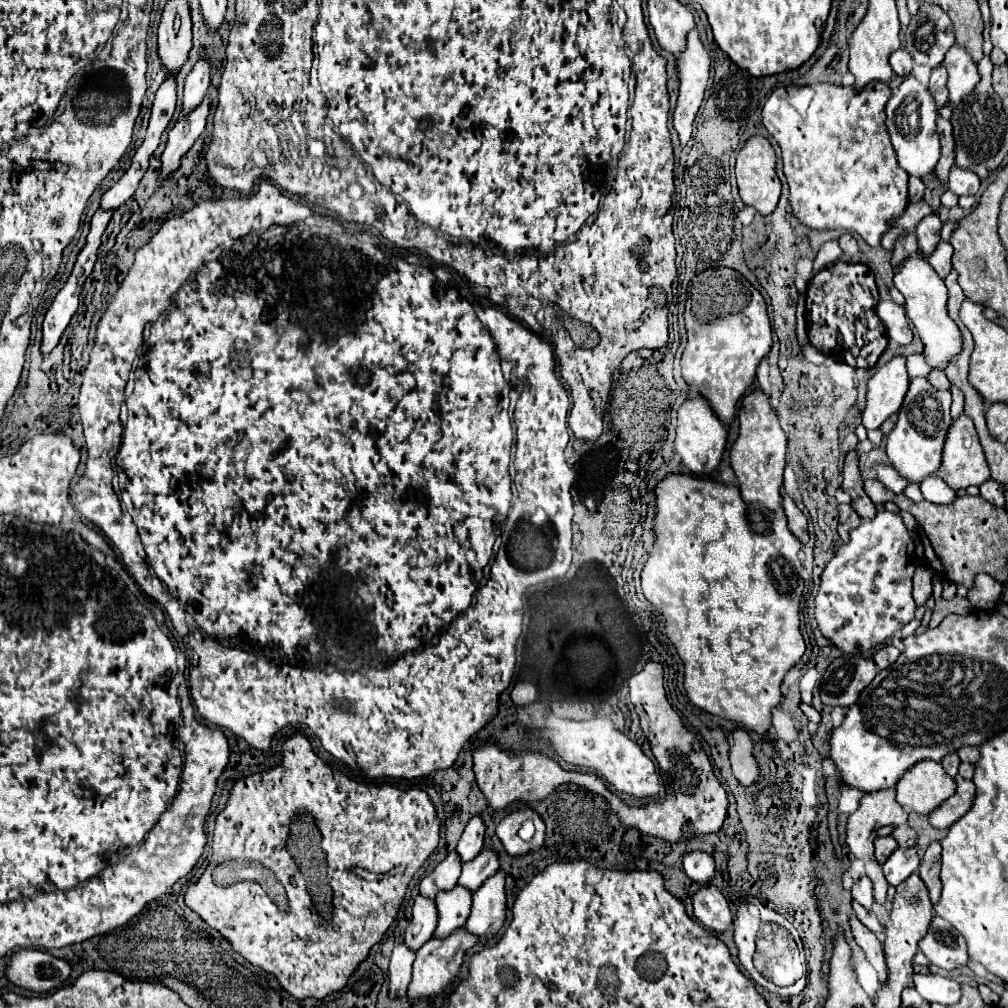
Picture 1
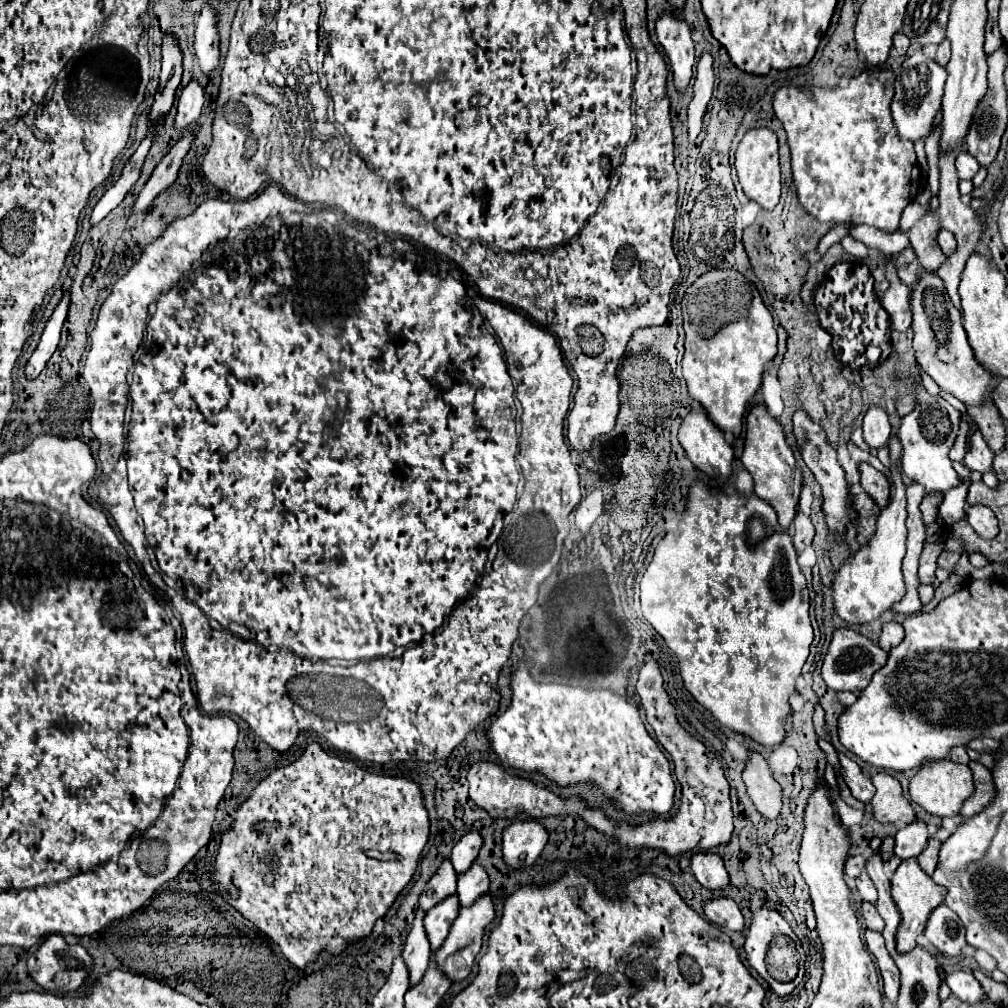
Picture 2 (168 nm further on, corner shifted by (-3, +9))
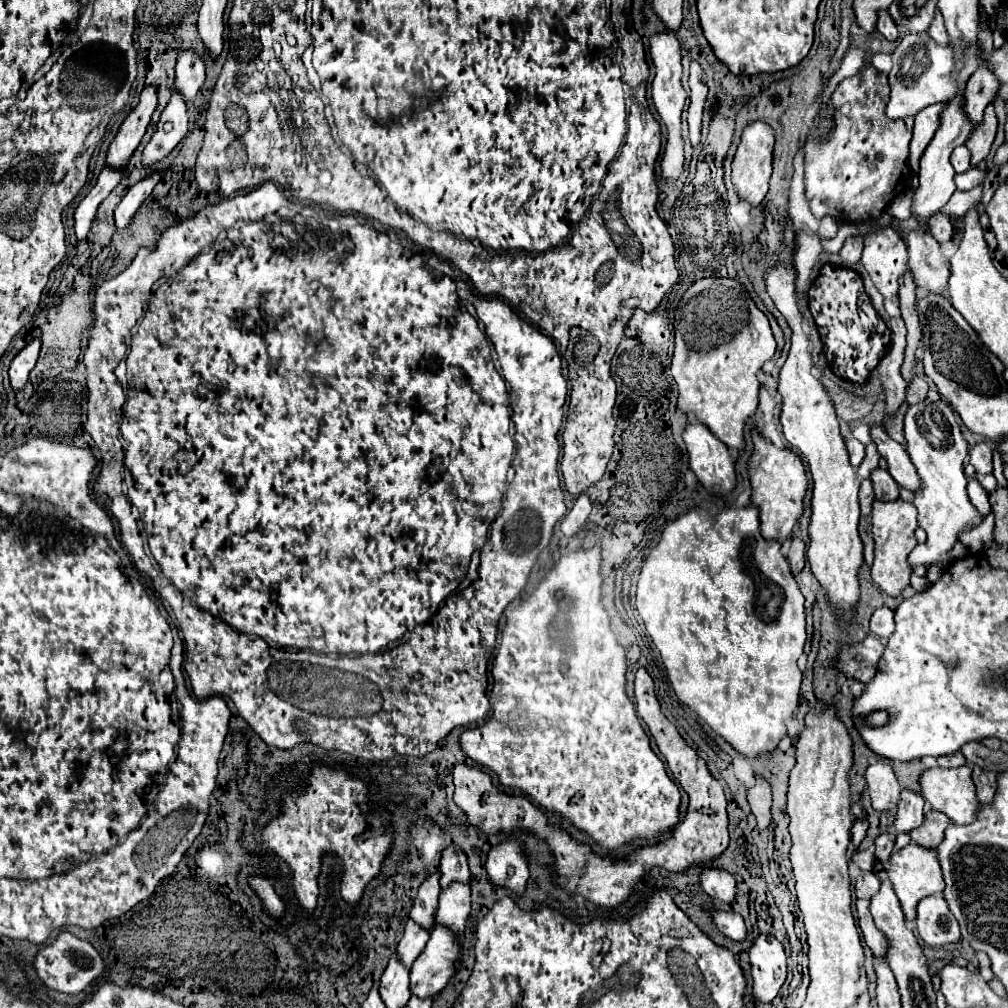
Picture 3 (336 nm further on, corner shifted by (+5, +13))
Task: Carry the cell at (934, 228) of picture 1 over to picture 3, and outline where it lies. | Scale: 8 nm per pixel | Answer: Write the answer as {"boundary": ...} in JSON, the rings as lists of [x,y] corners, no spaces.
{"boundary":[[[920,229],[910,231],[904,243],[908,247],[908,269],[914,275],[914,283],[932,293],[942,293],[948,283],[950,269],[940,245]]]}

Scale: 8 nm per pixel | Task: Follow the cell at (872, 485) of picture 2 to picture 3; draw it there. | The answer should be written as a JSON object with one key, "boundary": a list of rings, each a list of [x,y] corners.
{"boundary":[[[874,469],[872,475],[872,487],[874,487],[874,495],[878,501],[894,501],[898,499],[898,483],[892,479],[892,475],[886,469]]]}

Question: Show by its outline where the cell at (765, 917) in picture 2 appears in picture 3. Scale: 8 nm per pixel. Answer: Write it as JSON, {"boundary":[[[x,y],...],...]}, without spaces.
{"boundary":[[[760,933],[750,947],[750,965],[754,979],[754,997],[762,1003],[770,1003],[782,983],[786,981],[786,951],[784,945],[768,933]]]}

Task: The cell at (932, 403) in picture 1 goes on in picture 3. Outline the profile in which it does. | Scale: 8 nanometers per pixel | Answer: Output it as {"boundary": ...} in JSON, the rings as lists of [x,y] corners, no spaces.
{"boundary":[[[926,399],[922,403],[908,407],[904,415],[904,437],[906,453],[910,455],[920,475],[920,487],[914,493],[918,525],[928,533],[928,541],[918,545],[908,555],[908,563],[910,567],[932,563],[950,565],[950,551],[958,539],[958,533],[964,529],[972,529],[982,521],[982,517],[972,507],[966,495],[966,477],[962,465],[968,455],[968,443],[960,433],[960,425],[956,423],[952,407],[944,399]]]}

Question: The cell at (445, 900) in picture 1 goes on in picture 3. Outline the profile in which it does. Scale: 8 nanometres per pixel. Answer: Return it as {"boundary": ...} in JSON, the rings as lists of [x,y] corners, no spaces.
{"boundary":[[[408,919],[406,929],[404,929],[404,937],[398,943],[398,957],[404,965],[412,965],[416,961],[416,957],[424,951],[426,941],[428,941],[430,931],[424,931],[418,923],[412,923],[412,919]]]}

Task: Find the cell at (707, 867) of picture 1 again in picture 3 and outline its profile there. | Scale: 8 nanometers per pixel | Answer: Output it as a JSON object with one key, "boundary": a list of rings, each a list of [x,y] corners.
{"boundary":[[[704,867],[700,871],[700,883],[702,883],[702,889],[710,897],[720,899],[724,903],[730,903],[734,899],[734,895],[736,895],[736,879],[734,879],[734,875],[730,875],[724,869]]]}

